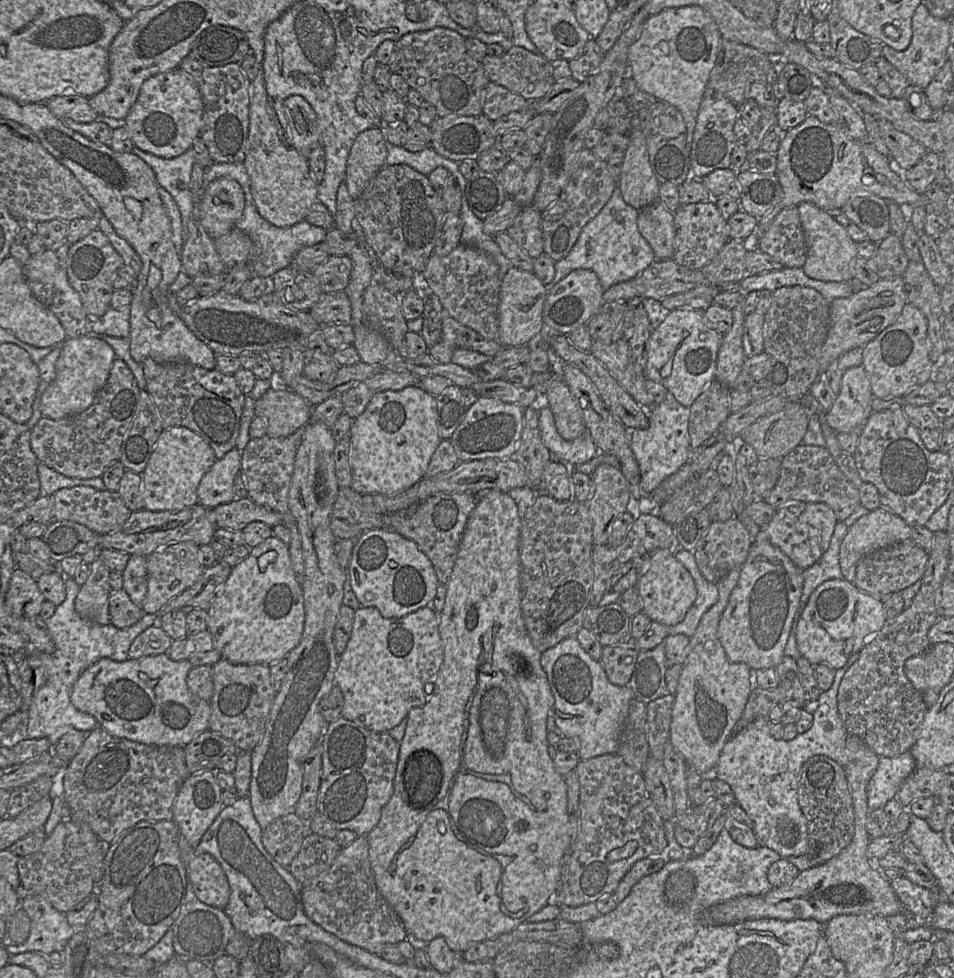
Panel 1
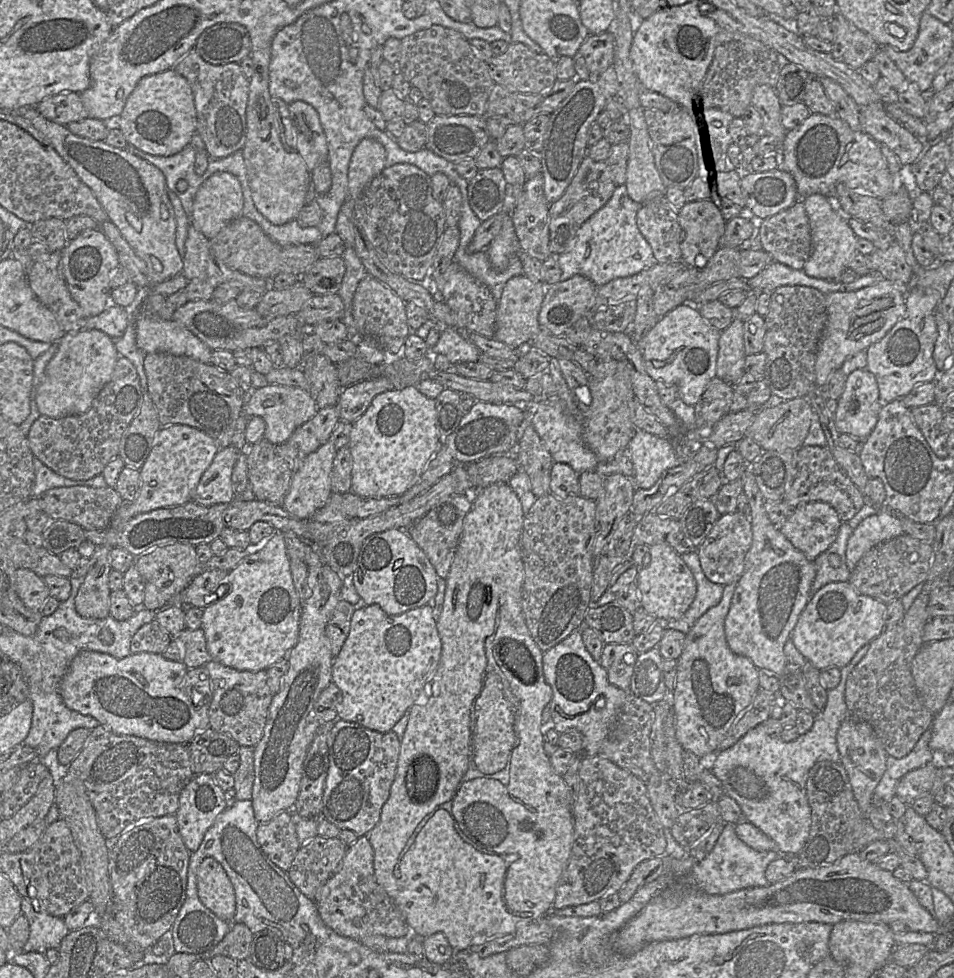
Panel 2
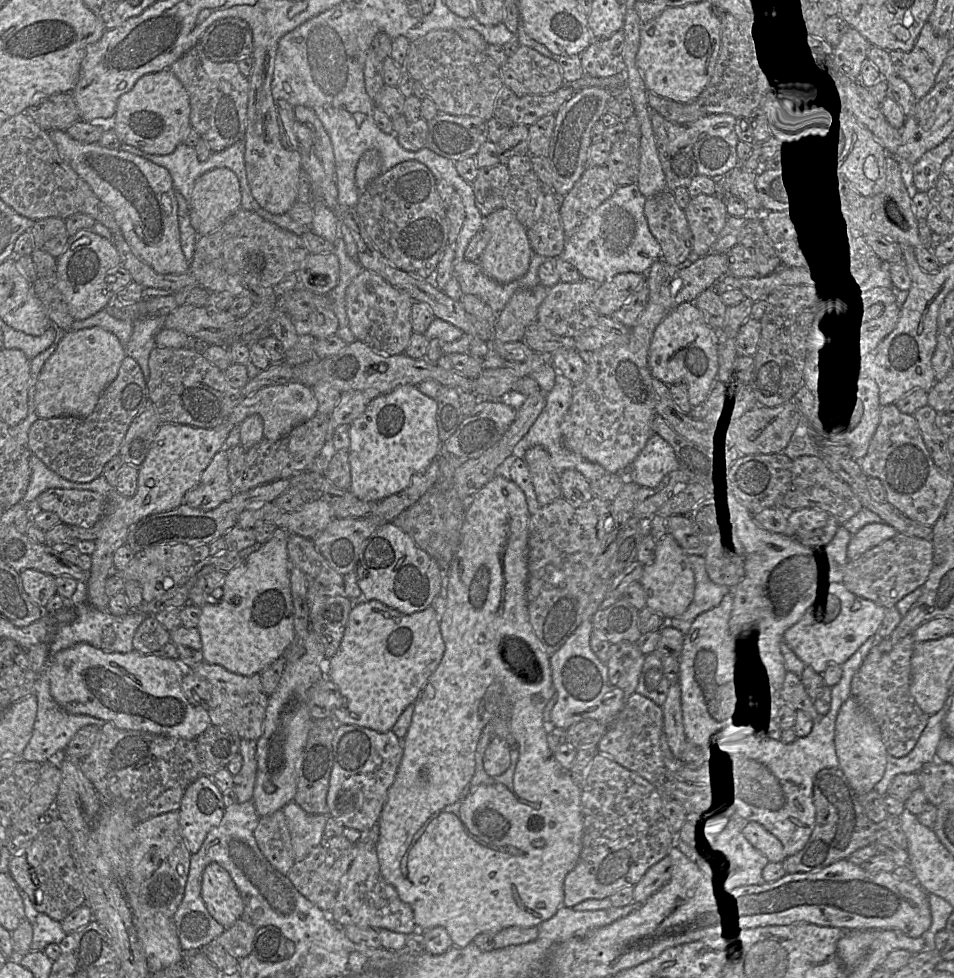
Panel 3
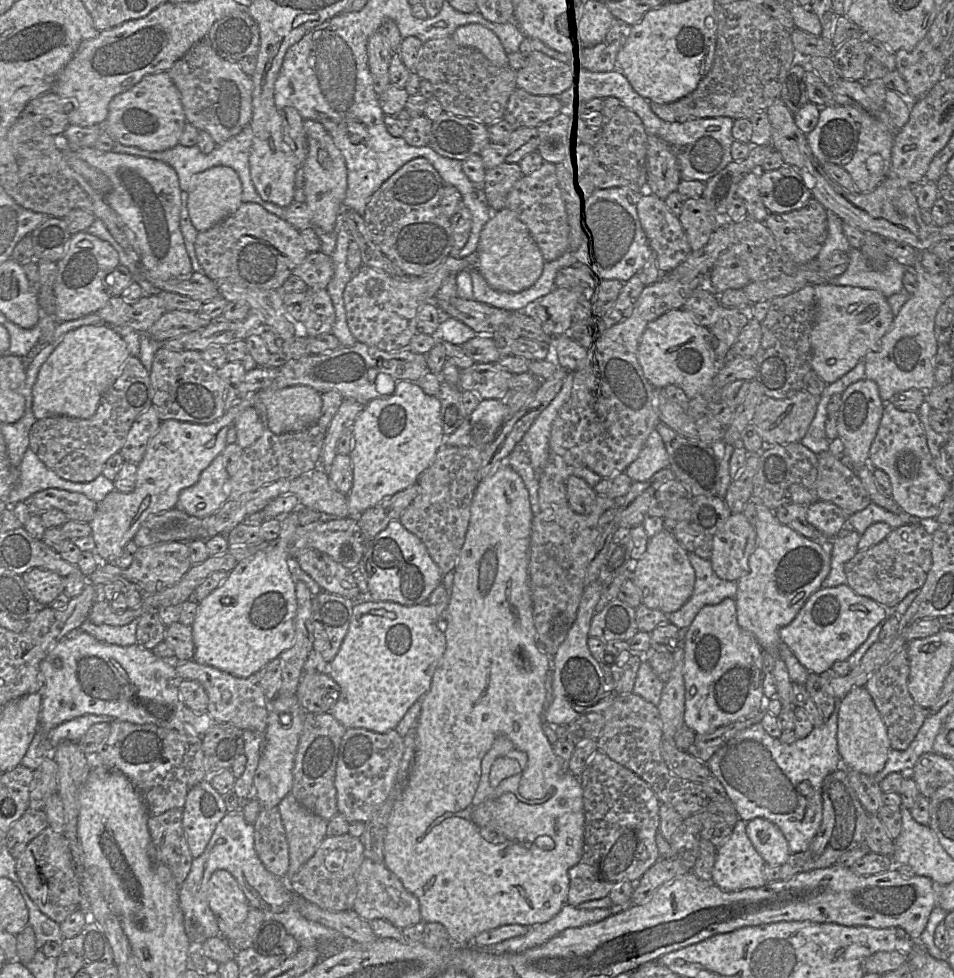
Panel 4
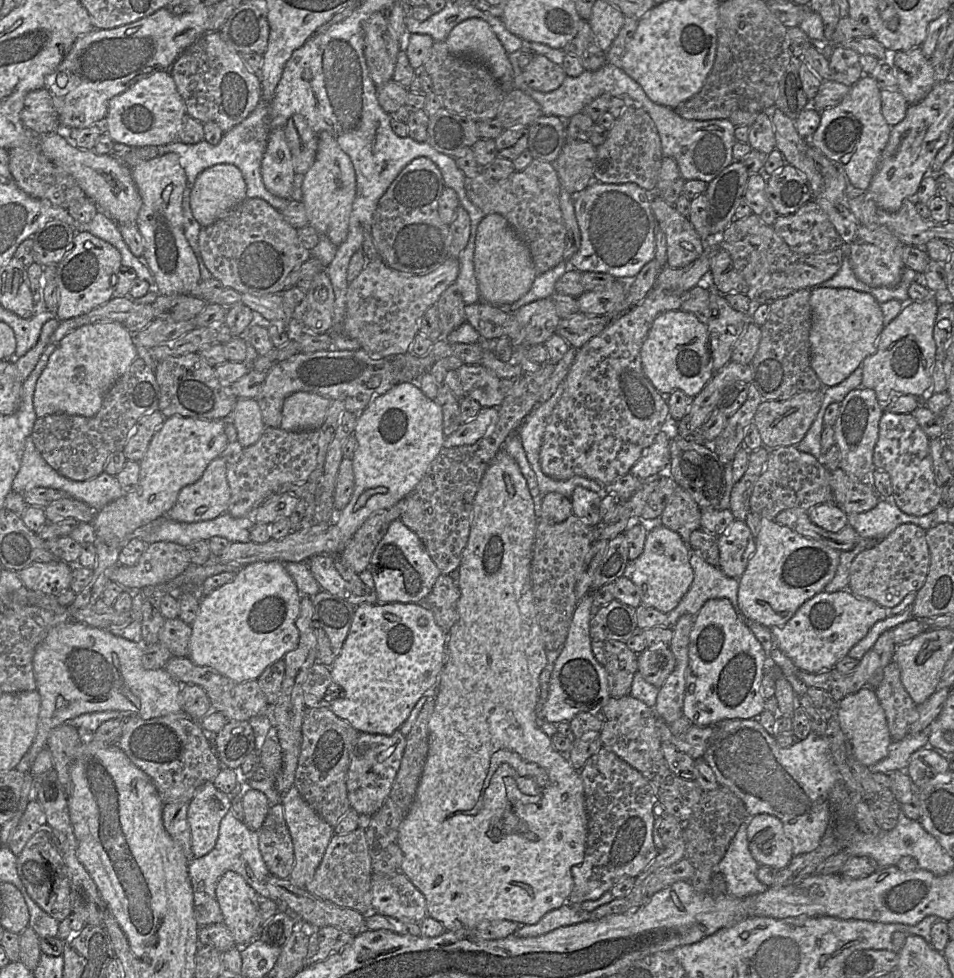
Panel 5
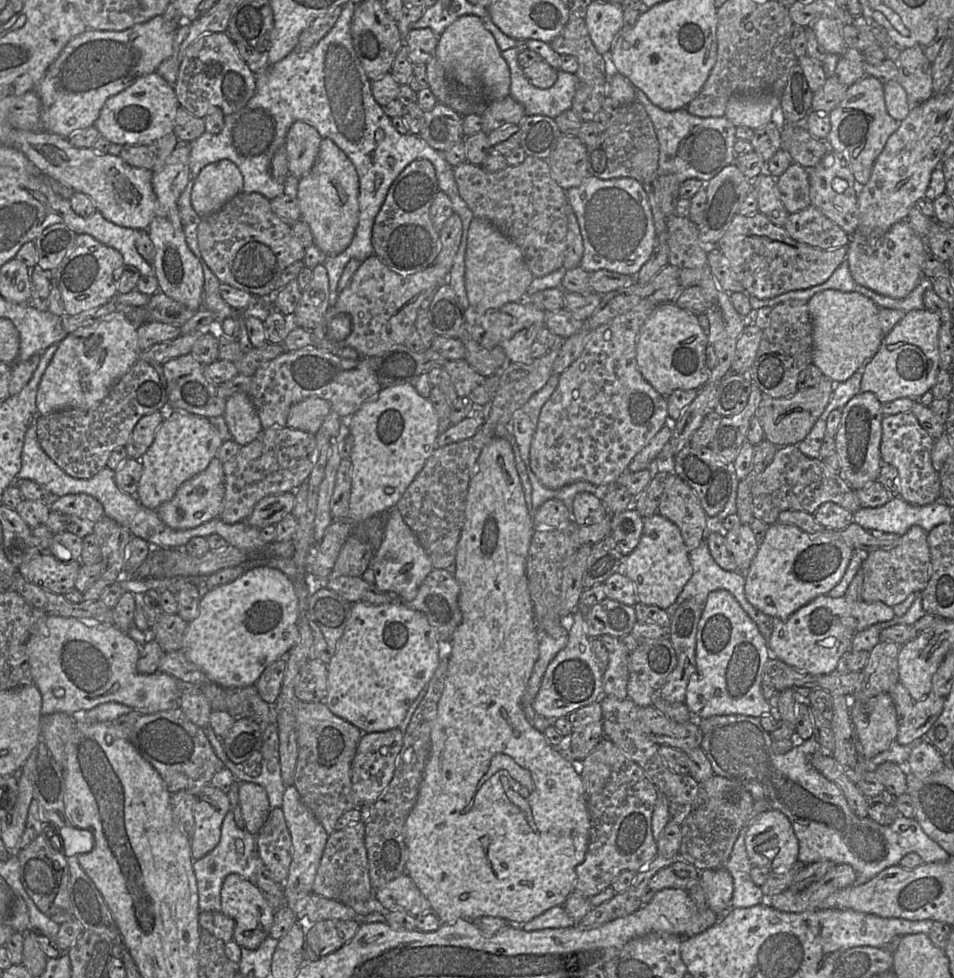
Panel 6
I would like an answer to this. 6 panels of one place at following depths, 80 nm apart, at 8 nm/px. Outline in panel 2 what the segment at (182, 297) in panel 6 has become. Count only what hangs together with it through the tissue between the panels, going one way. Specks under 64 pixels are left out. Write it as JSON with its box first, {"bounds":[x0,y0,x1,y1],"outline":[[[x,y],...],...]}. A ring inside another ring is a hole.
{"bounds":[11,106,183,286],"outline":[[[35,106],[11,110],[29,120],[55,151],[93,192],[108,219],[118,228],[137,256],[146,264],[150,286],[182,273],[183,259],[176,247],[176,220],[162,171],[147,160],[104,141],[76,136],[67,126],[43,117]]]}

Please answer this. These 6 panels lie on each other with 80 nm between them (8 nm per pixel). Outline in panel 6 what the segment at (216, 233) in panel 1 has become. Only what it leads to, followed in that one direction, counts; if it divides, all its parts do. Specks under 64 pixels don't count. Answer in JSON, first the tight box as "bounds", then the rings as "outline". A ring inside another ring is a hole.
{"bounds":[192,159,243,218],"outline":[[[228,159],[206,165],[192,189],[193,209],[201,218],[220,210],[230,199],[243,192],[243,182],[240,170]]]}

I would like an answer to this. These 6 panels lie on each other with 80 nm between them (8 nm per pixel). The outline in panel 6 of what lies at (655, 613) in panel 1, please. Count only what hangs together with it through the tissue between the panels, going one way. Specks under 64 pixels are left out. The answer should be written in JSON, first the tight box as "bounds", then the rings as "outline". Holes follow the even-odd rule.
{"bounds":[622,512,692,609],"outline":[[[658,512],[643,517],[640,541],[632,553],[624,558],[622,570],[635,586],[638,603],[668,609],[692,576],[689,552],[679,528]]]}

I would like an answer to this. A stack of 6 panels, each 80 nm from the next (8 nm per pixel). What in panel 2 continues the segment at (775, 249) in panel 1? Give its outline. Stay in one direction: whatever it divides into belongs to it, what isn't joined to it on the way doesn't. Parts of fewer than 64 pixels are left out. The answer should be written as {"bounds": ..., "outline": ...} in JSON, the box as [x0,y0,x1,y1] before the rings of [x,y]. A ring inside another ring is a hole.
{"bounds":[755,199,812,270],"outline":[[[803,199],[773,216],[757,221],[755,237],[759,238],[762,249],[771,255],[773,261],[803,270],[812,253],[811,228]]]}

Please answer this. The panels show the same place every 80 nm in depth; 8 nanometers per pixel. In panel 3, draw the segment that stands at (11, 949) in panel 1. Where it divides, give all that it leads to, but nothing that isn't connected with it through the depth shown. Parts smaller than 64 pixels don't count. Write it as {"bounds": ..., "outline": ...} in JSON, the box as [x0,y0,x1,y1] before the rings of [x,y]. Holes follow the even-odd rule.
{"bounds":[20,889,67,951],"outline":[[[21,889],[20,895],[24,903],[25,918],[33,928],[30,950],[43,951],[48,944],[59,944],[67,935],[62,929],[61,922],[37,911],[28,895]]]}

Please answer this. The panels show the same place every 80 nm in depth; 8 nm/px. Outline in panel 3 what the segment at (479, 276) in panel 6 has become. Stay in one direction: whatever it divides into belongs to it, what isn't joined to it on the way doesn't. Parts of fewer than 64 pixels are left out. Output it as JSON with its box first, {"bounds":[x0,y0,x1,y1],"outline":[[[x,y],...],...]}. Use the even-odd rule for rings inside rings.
{"bounds":[479,208,533,283],"outline":[[[501,208],[483,219],[482,231],[486,233],[486,247],[479,263],[484,273],[500,283],[510,283],[523,277],[529,270],[533,252],[526,234],[526,228],[518,221],[515,214]]]}

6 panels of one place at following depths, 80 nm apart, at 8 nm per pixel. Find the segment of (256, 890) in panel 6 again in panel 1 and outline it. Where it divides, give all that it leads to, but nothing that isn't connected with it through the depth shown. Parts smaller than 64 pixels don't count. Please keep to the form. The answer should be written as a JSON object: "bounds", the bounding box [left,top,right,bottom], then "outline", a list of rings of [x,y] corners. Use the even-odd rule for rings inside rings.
{"bounds":[179,836,230,909],"outline":[[[182,836],[179,846],[186,867],[187,881],[196,897],[207,905],[224,909],[229,901],[230,887],[220,864],[208,853],[195,855],[194,848]]]}

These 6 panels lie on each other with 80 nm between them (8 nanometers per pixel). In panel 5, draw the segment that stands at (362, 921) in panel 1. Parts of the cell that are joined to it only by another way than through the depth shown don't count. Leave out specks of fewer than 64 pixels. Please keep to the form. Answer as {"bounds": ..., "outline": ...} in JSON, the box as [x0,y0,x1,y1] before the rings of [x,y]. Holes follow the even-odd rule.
{"bounds":[371,872,427,923],"outline":[[[372,872],[371,911],[389,916],[400,922],[411,923],[420,923],[427,916],[427,906],[424,896],[401,872],[390,875],[373,874]]]}

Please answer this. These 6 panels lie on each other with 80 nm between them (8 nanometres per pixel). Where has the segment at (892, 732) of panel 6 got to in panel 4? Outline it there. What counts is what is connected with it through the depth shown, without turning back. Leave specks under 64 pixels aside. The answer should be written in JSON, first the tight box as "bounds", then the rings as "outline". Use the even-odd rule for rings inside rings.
{"bounds":[837,686,891,776],"outline":[[[864,686],[853,688],[841,700],[838,713],[837,742],[842,767],[846,770],[855,770],[875,776],[884,768],[891,748],[890,740],[883,719]]]}

